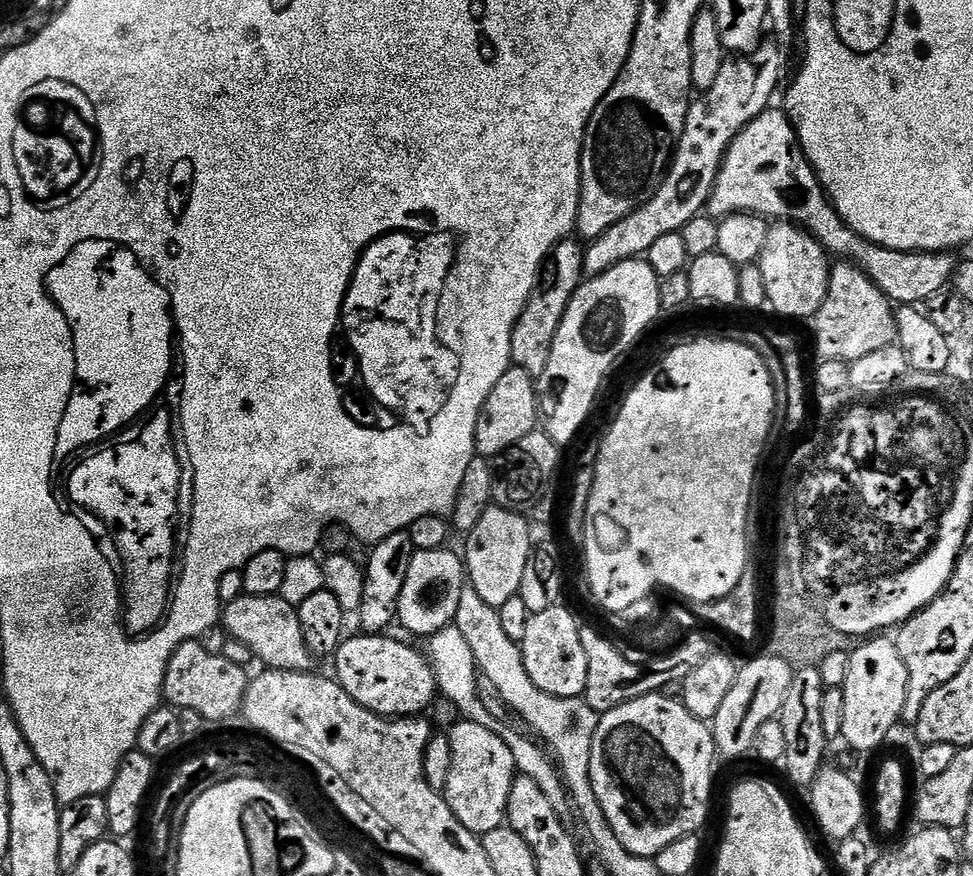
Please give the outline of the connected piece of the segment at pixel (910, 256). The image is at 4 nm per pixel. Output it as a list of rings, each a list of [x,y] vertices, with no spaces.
[[[769,107],[754,122],[750,122],[728,147],[720,173],[712,187],[706,205],[713,218],[732,216],[736,212],[753,212],[772,222],[787,222],[805,229],[824,247],[829,257],[855,264],[882,290],[896,306],[924,306],[934,294],[945,291],[956,273],[957,257],[946,252],[899,252],[871,244],[836,213],[836,208],[824,193],[812,164],[800,149],[788,113],[779,107]]]

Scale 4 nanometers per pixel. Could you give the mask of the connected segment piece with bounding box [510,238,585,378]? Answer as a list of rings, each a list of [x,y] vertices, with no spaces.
[[[576,238],[563,240],[561,244],[554,246],[554,250],[540,269],[536,289],[530,294],[528,304],[522,310],[510,334],[512,364],[526,370],[526,374],[530,374],[533,378],[539,378],[542,370],[546,370],[546,362],[550,360],[550,350],[554,346],[558,326],[562,326],[562,318],[566,314],[570,298],[578,291],[585,279],[584,250],[585,245]]]

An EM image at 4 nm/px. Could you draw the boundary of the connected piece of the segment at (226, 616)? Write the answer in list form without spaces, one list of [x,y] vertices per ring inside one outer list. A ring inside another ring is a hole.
[[[280,595],[275,596],[240,596],[234,602],[223,605],[222,628],[233,640],[250,646],[253,657],[261,660],[268,668],[281,668],[291,672],[307,672],[313,667],[314,657],[306,646],[306,638],[302,638],[302,622],[298,622],[297,605],[286,602]]]

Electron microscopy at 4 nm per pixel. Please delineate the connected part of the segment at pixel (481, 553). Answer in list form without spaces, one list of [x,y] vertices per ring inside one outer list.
[[[493,506],[482,514],[478,526],[467,533],[462,551],[462,559],[466,565],[466,580],[474,590],[478,590],[478,598],[499,610],[510,602],[510,598],[520,595],[522,574],[526,574],[526,562],[534,547],[533,529],[529,521],[519,512],[511,512],[508,508]]]

